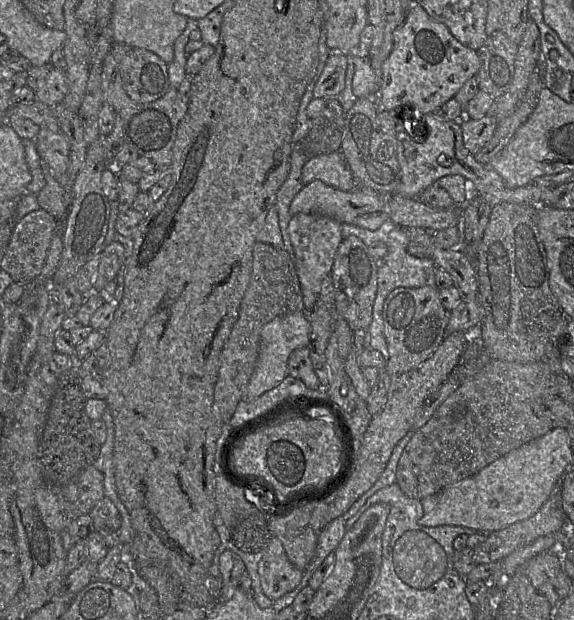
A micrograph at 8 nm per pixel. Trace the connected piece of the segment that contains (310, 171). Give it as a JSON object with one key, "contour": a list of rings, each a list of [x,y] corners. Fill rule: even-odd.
{"contour":[[[340,151],[319,155],[306,162],[301,172],[302,184],[315,180],[344,192],[353,191],[360,185]]]}

